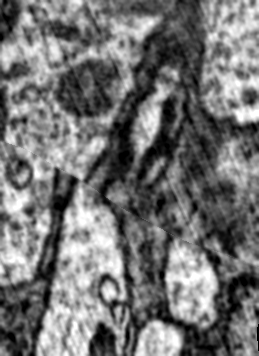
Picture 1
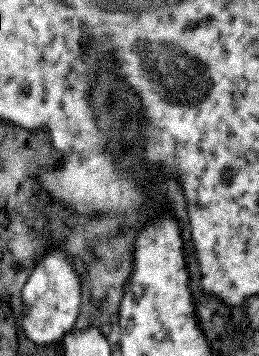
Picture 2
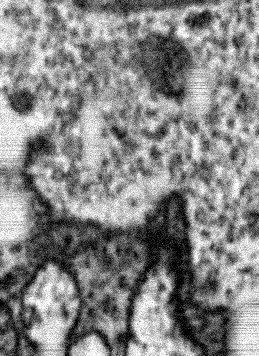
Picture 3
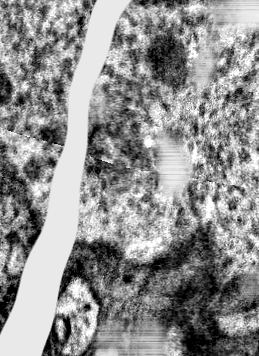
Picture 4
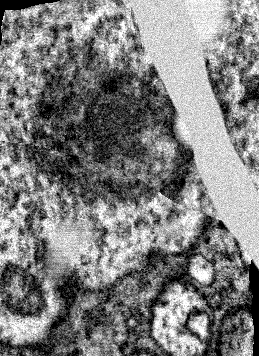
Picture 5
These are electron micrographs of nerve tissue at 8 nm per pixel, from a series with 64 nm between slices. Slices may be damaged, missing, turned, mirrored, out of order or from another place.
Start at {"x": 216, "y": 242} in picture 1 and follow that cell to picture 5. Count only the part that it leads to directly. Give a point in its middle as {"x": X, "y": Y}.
{"x": 179, "y": 301}

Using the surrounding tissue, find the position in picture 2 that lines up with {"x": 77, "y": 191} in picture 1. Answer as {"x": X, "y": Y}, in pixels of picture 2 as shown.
{"x": 167, "y": 197}

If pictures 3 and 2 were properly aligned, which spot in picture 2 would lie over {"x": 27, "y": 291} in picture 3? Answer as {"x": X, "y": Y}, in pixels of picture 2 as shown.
{"x": 27, "y": 291}

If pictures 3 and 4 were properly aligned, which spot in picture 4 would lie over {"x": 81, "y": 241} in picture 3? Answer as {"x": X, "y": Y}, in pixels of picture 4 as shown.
{"x": 105, "y": 248}

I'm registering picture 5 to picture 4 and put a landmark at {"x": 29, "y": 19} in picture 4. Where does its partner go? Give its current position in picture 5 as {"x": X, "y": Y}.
{"x": 232, "y": 21}

